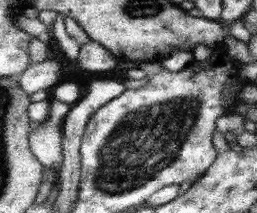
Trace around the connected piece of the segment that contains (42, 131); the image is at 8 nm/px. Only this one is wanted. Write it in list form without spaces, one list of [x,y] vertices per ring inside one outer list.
[[[51,98],[48,117],[40,128],[34,128],[30,133],[30,146],[36,158],[46,167],[60,172],[63,167],[64,123],[71,105],[61,100]]]

